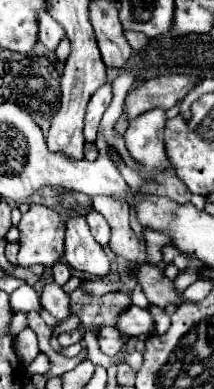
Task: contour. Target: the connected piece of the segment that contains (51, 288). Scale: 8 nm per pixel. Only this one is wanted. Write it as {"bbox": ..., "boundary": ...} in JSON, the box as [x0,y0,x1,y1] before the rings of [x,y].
{"bbox":[40,282,70,320],"boundary":[[[46,282],[40,294],[40,304],[56,318],[56,320],[66,320],[70,316],[70,302],[68,294],[58,286],[56,282]]]}

